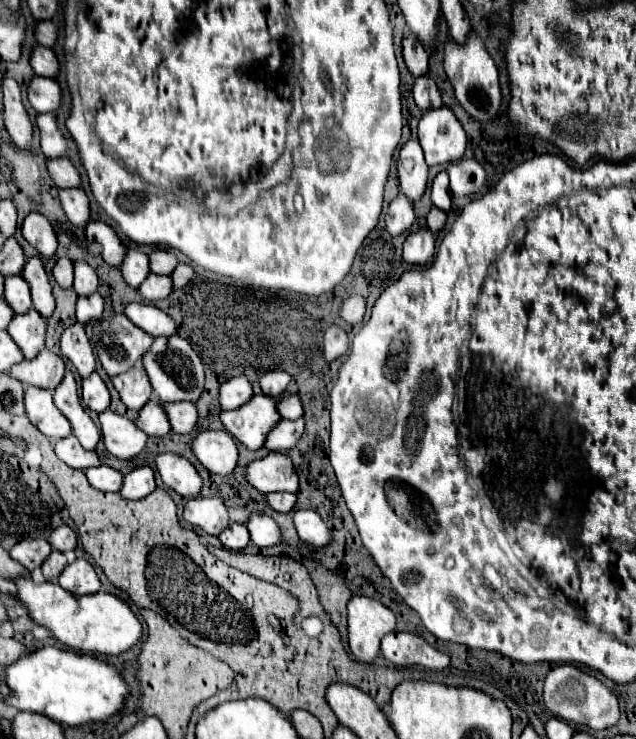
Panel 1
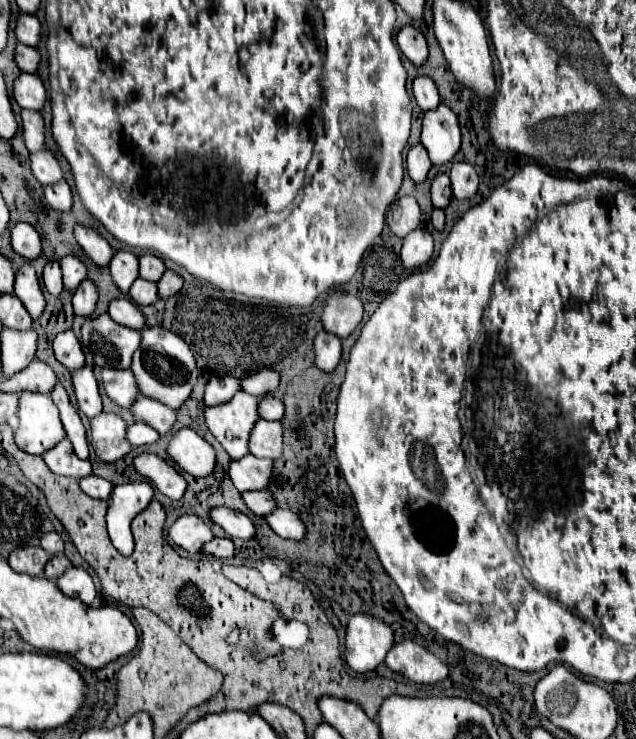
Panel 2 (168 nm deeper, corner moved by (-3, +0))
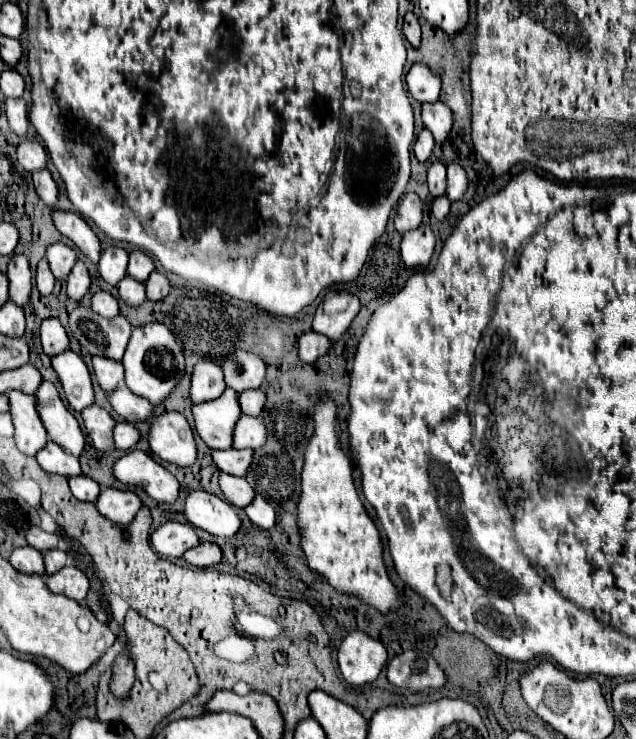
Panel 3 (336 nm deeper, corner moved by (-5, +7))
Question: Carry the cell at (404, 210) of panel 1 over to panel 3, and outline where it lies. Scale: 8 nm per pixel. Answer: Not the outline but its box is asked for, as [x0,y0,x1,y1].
[394,192,422,234]

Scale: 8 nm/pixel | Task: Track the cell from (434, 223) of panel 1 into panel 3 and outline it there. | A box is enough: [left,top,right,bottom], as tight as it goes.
[432,196,450,220]

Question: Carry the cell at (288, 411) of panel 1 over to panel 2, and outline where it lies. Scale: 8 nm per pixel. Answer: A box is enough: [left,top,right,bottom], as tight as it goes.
[258,395,284,421]

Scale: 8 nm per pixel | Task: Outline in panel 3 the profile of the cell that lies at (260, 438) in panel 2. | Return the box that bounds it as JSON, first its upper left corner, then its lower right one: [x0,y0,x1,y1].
[232,416,266,450]

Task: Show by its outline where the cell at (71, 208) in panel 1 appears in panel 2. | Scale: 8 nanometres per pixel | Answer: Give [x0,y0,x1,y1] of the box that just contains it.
[44,181,72,213]

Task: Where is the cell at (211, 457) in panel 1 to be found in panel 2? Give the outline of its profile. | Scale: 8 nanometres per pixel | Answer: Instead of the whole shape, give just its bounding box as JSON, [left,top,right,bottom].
[168,427,216,477]

